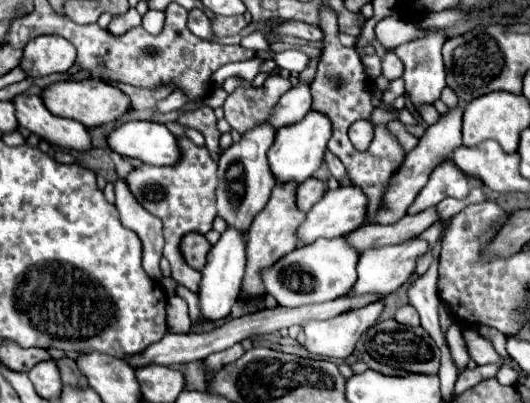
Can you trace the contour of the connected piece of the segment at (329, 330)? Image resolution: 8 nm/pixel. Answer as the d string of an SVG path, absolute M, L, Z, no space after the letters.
M384 302L346 312L328 320L312 320L304 326L304 348L322 358L348 358L360 336L378 320Z

